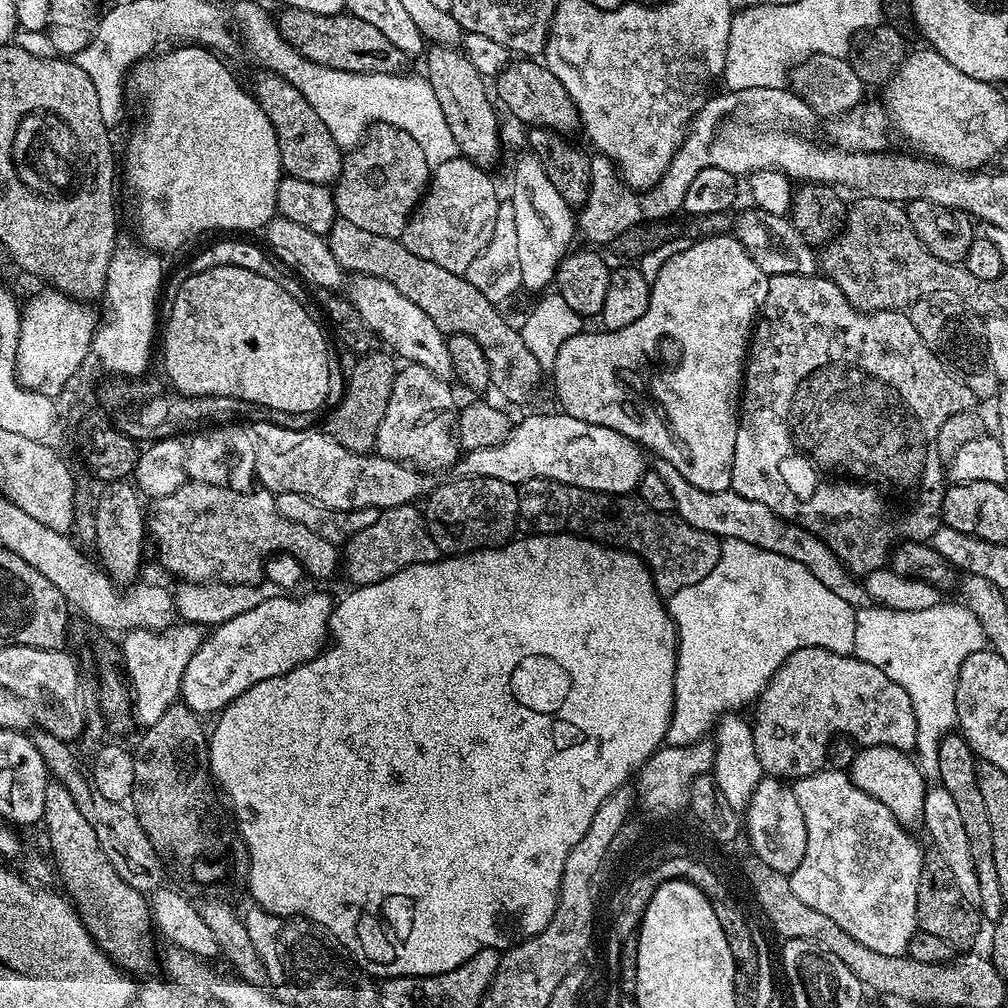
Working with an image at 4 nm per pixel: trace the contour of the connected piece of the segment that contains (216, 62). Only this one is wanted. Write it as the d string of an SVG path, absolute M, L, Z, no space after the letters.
M176 46L173 52L168 52L155 64L152 58L145 58L135 65L130 72L130 84L136 87L140 96L148 99L148 113L144 116L144 132L140 132L128 144L128 153L122 158L122 172L128 175L132 188L136 191L136 200L140 203L140 237L139 243L145 249L155 250L157 253L172 252L180 248L191 236L200 236L203 232L212 234L252 234L255 228L263 229L272 217L277 215L276 195L278 182L282 179L280 155L278 154L278 138L274 134L274 126L270 126L270 118L262 110L255 95L248 92L232 77L232 72L224 68L224 64L217 53L203 46Z

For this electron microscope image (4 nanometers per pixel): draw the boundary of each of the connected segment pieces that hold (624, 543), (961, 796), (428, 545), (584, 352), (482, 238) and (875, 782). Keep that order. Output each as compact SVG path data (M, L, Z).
M527 480L517 487L516 493L521 533L582 536L598 544L633 552L652 573L661 597L667 598L686 586L694 586L694 582L706 578L706 574L718 566L721 537L696 533L694 526L685 520L666 512L655 512L650 506L640 508L643 502L635 495L628 494L625 500L619 500L611 492L595 492L553 480Z
M953 730L942 738L938 746L939 787L950 790L962 822L966 825L966 838L970 838L970 854L974 858L974 870L978 874L978 909L985 921L995 922L1006 910L1002 898L1002 889L998 886L998 870L994 870L994 854L990 838L990 814L986 814L986 801L982 799L982 790L978 790L976 755L959 731Z
M415 503L383 509L374 522L358 534L354 534L342 548L342 568L348 571L353 585L373 584L398 574L412 564L429 564L441 559L434 538L430 538L423 511Z
M735 235L711 236L705 240L698 240L687 245L681 253L675 254L658 271L657 280L650 284L652 293L646 306L646 314L630 326L626 326L617 332L599 330L600 332L588 332L582 330L574 338L566 338L562 342L562 350L558 350L558 358L552 363L550 375L552 384L556 387L556 396L560 399L559 407L567 414L578 418L582 422L590 422L594 426L606 426L618 434L622 434L627 440L635 442L641 449L649 453L657 452L659 459L670 462L690 486L706 492L726 492L732 487L731 468L734 462L735 436L737 421L741 410L742 381L745 379L745 363L749 353L750 337L753 327L759 317L764 299L768 293L770 277L762 270L758 270L758 262L746 254L746 250L736 241Z
M459 154L435 165L430 172L428 187L404 231L402 243L406 250L451 272L467 273L470 262L474 262L474 258L486 250L486 242L490 242L490 234L494 234L494 218L498 218L498 206L502 203L502 196L495 192L495 182L484 172L487 171L481 165Z
M864 746L859 751L860 753L852 760L852 768L850 767L854 786L870 794L870 798L878 798L878 802L882 802L882 806L886 806L886 810L894 814L899 824L919 825L924 818L924 799L929 789L924 775L920 772L920 765L909 753L899 752L897 748Z

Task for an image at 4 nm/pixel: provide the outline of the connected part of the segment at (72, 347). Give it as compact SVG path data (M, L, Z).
M44 290L40 292L28 305L24 304L20 313L20 333L18 334L18 354L16 355L16 376L23 388L36 390L39 394L46 394L53 398L59 397L63 388L71 385L78 366L82 366L82 358L92 345L92 336L98 327L98 316L91 312L89 305L77 302L62 292Z

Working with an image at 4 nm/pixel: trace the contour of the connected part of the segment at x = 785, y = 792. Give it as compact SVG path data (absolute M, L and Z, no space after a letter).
M765 778L758 782L748 807L742 816L748 840L756 851L755 859L774 870L791 874L806 854L806 822L794 798L791 787L779 778Z

